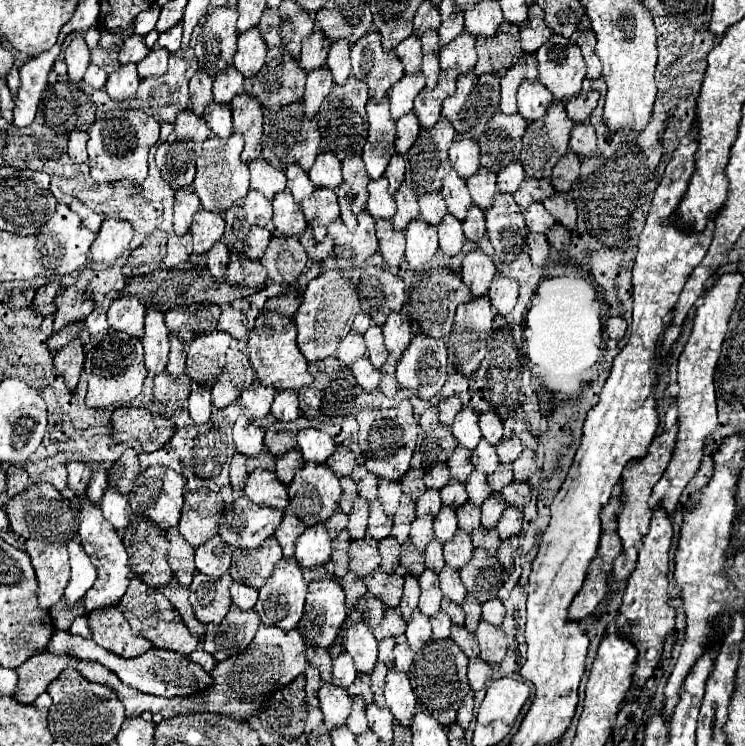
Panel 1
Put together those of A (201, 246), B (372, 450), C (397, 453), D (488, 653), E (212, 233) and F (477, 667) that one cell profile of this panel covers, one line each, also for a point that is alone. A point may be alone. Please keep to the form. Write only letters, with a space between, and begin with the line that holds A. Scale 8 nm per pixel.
A E
B C
D
F

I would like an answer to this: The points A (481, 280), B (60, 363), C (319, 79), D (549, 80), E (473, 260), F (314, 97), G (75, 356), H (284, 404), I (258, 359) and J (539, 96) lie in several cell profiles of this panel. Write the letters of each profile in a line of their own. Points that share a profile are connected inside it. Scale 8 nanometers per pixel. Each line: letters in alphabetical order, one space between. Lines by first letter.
A E
B G
C F
D
H
I
J

